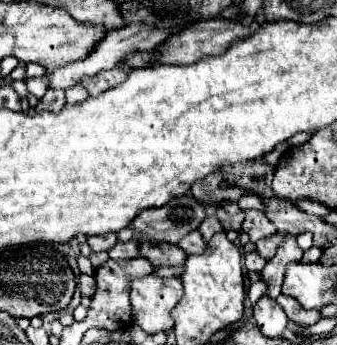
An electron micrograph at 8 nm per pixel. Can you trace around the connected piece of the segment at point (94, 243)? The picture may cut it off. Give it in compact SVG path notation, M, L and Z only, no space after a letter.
M107 233L107 235L99 235L99 237L87 237L87 243L93 251L109 251L117 243L117 235Z

